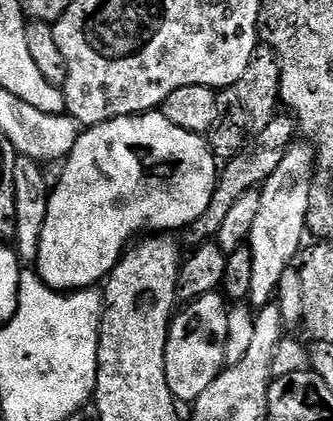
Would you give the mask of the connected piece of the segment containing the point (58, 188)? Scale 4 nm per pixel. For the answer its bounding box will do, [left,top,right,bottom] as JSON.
[35,113,219,293]

